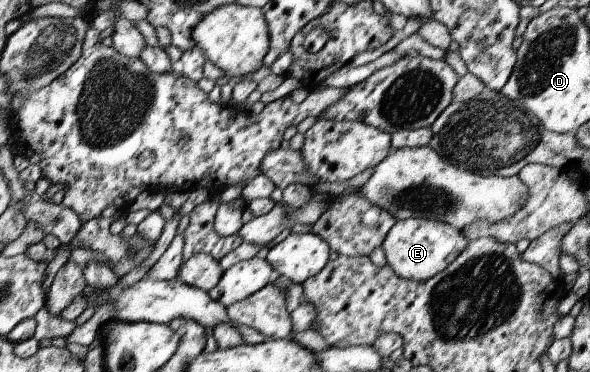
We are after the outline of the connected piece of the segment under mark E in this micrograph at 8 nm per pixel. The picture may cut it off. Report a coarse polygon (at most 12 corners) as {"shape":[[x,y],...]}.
{"shape":[[404,219],[383,243],[400,278],[425,281],[461,255],[452,225]]}

